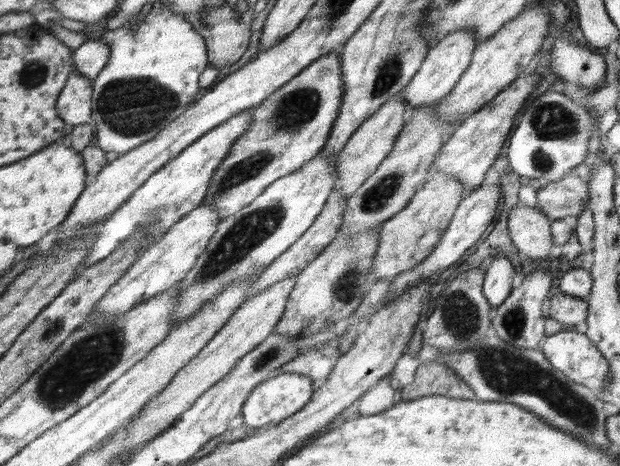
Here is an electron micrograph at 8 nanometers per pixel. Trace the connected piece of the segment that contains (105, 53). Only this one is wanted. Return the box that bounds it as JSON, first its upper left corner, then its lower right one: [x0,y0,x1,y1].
[72,40,109,80]

